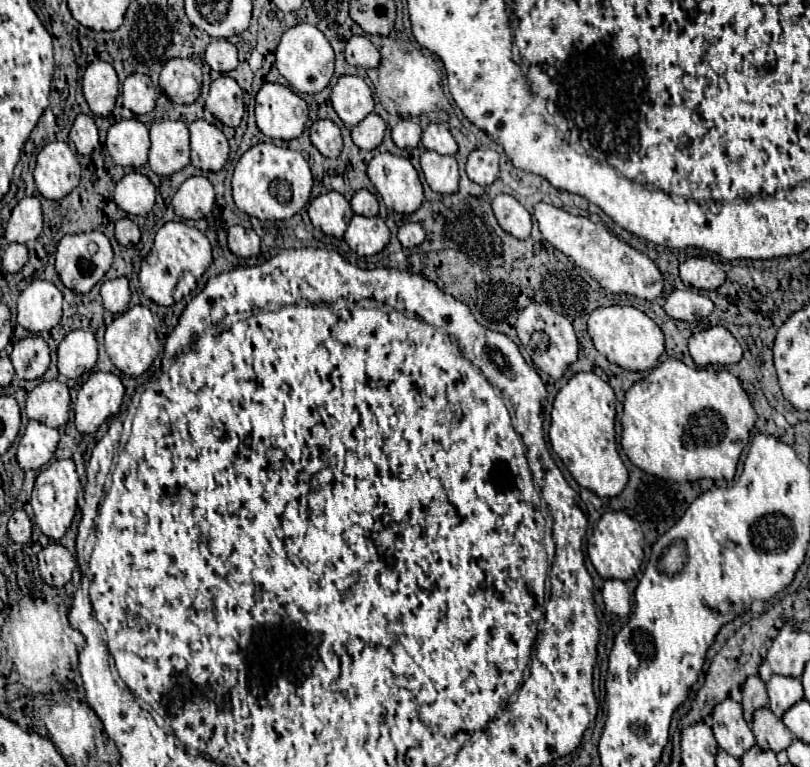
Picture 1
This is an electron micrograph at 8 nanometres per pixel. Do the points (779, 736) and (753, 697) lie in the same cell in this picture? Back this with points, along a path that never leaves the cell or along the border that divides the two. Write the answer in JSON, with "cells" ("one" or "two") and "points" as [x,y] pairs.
{"cells":"two","points":[[751,726],[753,721],[753,714],[756,712],[756,709],[768,706]]}

